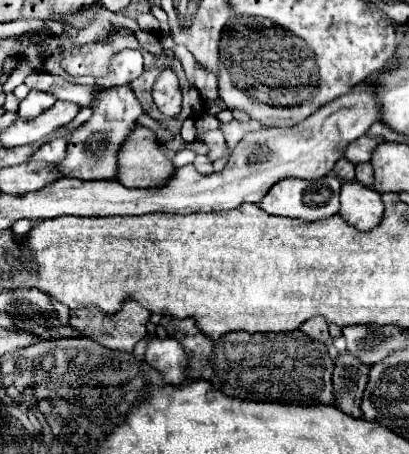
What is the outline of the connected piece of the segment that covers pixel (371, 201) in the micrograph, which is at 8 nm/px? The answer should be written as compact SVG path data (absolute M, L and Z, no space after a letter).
M358 181L342 183L340 215L350 225L356 225L356 229L360 231L368 231L380 223L382 213L384 213L384 203L378 191L364 187Z

